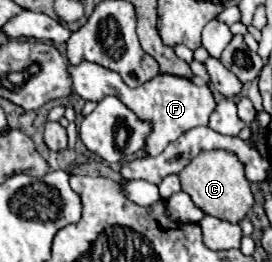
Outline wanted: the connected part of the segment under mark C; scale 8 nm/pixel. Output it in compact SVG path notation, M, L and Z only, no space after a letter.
M225 150L201 152L181 174L181 190L191 196L193 204L201 208L205 214L215 216L219 220L227 220L231 224L239 224L253 206L253 194L249 188L249 180L245 178L243 164L237 156Z

